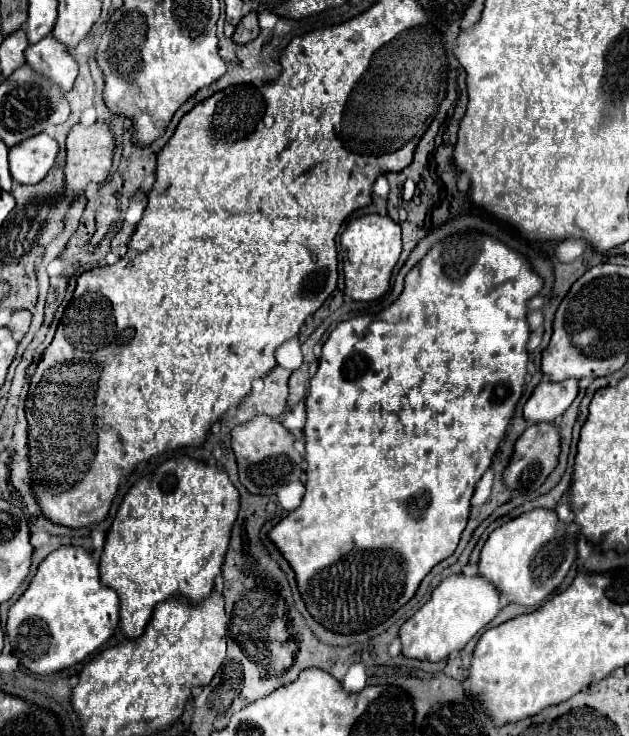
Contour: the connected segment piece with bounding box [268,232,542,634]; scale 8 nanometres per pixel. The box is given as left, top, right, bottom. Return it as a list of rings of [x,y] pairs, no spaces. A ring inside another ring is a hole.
[[[460,232],[460,234],[454,234],[450,238],[446,238],[444,242],[436,244],[406,276],[406,282],[404,282],[404,290],[402,294],[398,296],[398,300],[388,306],[386,310],[382,310],[380,314],[376,314],[374,318],[370,316],[358,316],[358,318],[350,318],[346,322],[340,322],[328,336],[324,348],[322,348],[322,356],[320,356],[320,364],[318,364],[318,372],[312,376],[310,380],[310,390],[308,390],[308,396],[304,400],[304,406],[306,406],[306,426],[304,426],[304,438],[306,438],[306,492],[304,492],[304,498],[302,498],[302,504],[288,512],[270,532],[268,532],[268,538],[272,540],[272,544],[280,550],[280,554],[288,560],[288,564],[292,566],[294,574],[296,574],[296,582],[298,582],[298,590],[302,594],[302,600],[306,604],[306,610],[312,614],[312,618],[322,624],[326,630],[330,632],[338,632],[338,634],[356,634],[356,632],[364,632],[364,630],[370,630],[382,622],[386,622],[398,608],[402,608],[418,590],[422,578],[438,564],[442,562],[444,558],[448,558],[450,554],[454,554],[456,546],[458,546],[458,540],[460,540],[460,534],[462,530],[466,528],[466,520],[468,520],[468,510],[470,510],[470,498],[474,494],[474,488],[476,488],[476,482],[482,478],[482,474],[490,468],[492,464],[492,456],[496,454],[498,450],[498,444],[502,442],[504,434],[506,434],[506,428],[510,424],[510,418],[514,414],[514,406],[522,394],[522,388],[524,388],[524,380],[526,380],[526,372],[528,372],[528,350],[526,350],[526,342],[528,342],[528,336],[530,336],[530,328],[526,324],[526,302],[540,292],[542,288],[542,278],[538,274],[532,272],[530,264],[526,262],[524,256],[520,256],[518,252],[510,250],[508,246],[504,246],[502,242],[494,240],[492,236],[486,236],[486,234],[480,234],[480,232]]]

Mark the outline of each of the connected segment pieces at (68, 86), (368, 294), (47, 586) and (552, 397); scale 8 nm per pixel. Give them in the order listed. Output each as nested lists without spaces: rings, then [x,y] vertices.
[[[52,34],[44,36],[36,44],[26,48],[26,62],[34,66],[40,74],[46,74],[52,82],[58,82],[62,92],[72,90],[72,84],[78,74],[78,64],[68,52],[68,48],[56,40]]]
[[[380,214],[358,216],[348,222],[346,230],[340,236],[340,244],[346,250],[346,258],[348,258],[348,264],[344,264],[344,276],[346,276],[344,292],[352,300],[362,300],[362,302],[380,298],[390,286],[392,270],[402,252],[400,226],[388,216],[380,216]]]
[[[62,546],[38,566],[38,572],[26,592],[8,610],[6,634],[12,644],[12,654],[20,660],[24,668],[34,674],[52,674],[70,668],[108,642],[120,620],[118,610],[118,594],[100,582],[98,564],[92,560],[90,552],[78,546]]]
[[[542,380],[528,398],[528,402],[524,404],[524,420],[528,424],[554,422],[558,416],[566,412],[576,394],[578,380],[566,380],[558,384]]]

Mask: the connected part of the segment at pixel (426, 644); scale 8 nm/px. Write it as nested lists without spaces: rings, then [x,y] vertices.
[[[454,574],[444,578],[430,600],[400,626],[400,642],[402,654],[406,658],[440,662],[448,658],[450,652],[462,650],[478,630],[482,630],[488,622],[496,618],[500,610],[500,594],[480,576],[466,578],[462,574]]]

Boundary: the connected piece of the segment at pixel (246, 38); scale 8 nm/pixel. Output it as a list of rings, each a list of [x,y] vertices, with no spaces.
[[[248,12],[248,14],[240,20],[240,24],[236,26],[236,32],[234,32],[232,40],[234,40],[236,44],[248,44],[248,42],[252,42],[258,34],[260,34],[258,16],[256,16],[254,12]]]

